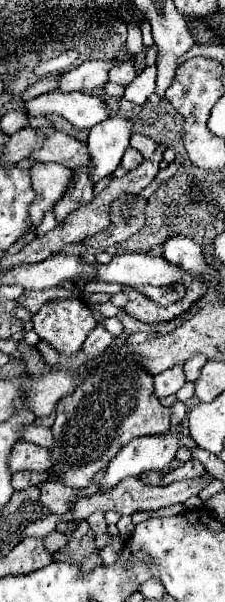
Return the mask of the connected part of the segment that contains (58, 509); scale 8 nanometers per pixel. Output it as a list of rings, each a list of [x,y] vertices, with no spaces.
[[[47,481],[45,485],[41,485],[41,505],[49,509],[49,513],[55,513],[55,515],[63,515],[67,509],[69,509],[69,499],[73,501],[75,497],[79,497],[79,489],[71,489],[71,487],[65,487],[61,483],[55,483],[55,481]]]

